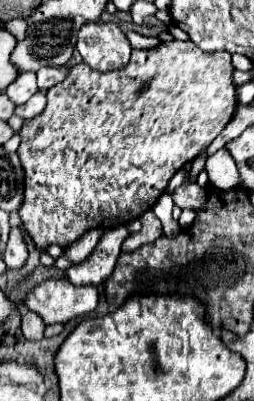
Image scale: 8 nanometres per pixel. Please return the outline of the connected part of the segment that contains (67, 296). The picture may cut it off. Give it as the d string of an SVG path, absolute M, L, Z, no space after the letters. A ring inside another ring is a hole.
M47 279L29 291L21 305L35 311L45 325L53 325L87 315L97 303L99 291L95 285L75 287L67 279Z

